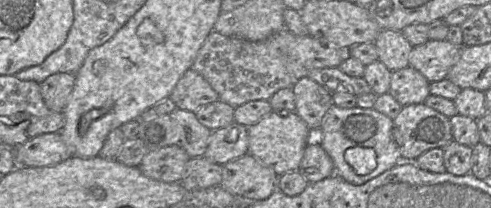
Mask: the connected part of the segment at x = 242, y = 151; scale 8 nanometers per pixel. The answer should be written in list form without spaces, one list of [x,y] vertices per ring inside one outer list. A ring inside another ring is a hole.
[[[233,121],[228,126],[212,131],[204,157],[225,165],[248,153],[248,127]]]

